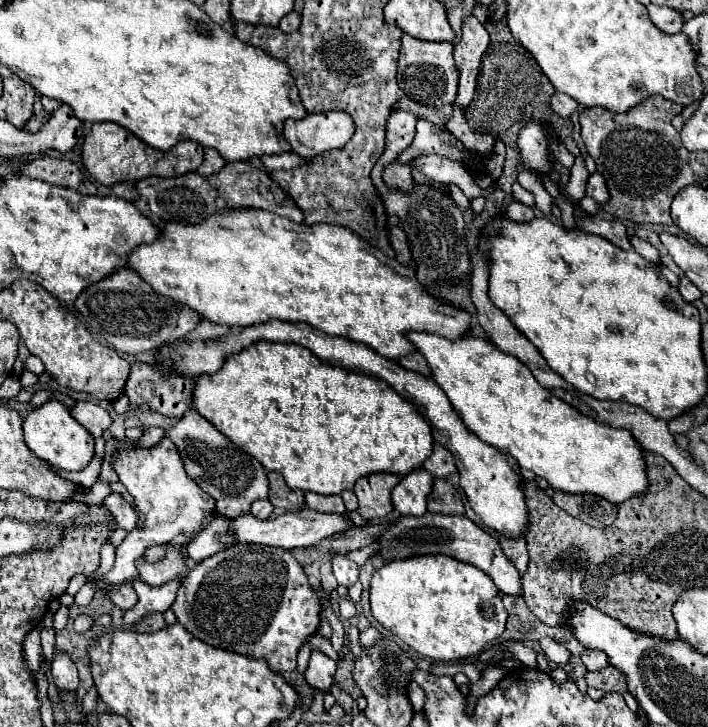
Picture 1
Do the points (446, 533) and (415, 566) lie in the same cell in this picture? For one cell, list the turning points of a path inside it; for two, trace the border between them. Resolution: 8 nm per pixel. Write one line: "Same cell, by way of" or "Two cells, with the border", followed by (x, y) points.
Two cells, with the border (385, 564), (390, 561), (417, 557), (418, 555), (442, 554), (462, 561), (462, 563), (473, 565), (484, 571), (484, 573)

